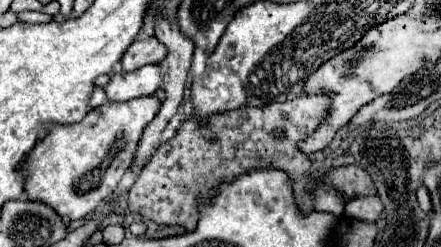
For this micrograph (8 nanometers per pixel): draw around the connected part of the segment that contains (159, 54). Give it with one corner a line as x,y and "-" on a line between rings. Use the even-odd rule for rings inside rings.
154,36
142,42
132,42
126,54
122,56
122,68
126,72
132,72
146,64
160,64
166,58
166,54
168,54
166,46

